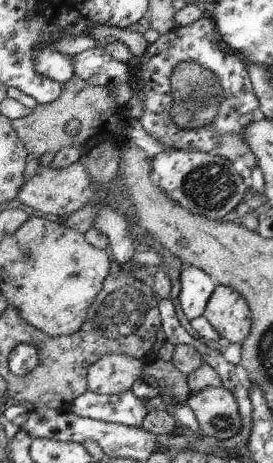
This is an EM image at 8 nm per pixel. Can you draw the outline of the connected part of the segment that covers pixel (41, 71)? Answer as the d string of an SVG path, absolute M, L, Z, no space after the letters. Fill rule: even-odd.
M36 47L33 53L35 72L41 76L49 77L59 83L65 83L74 75L73 57L75 55L67 55L55 53L50 48Z

